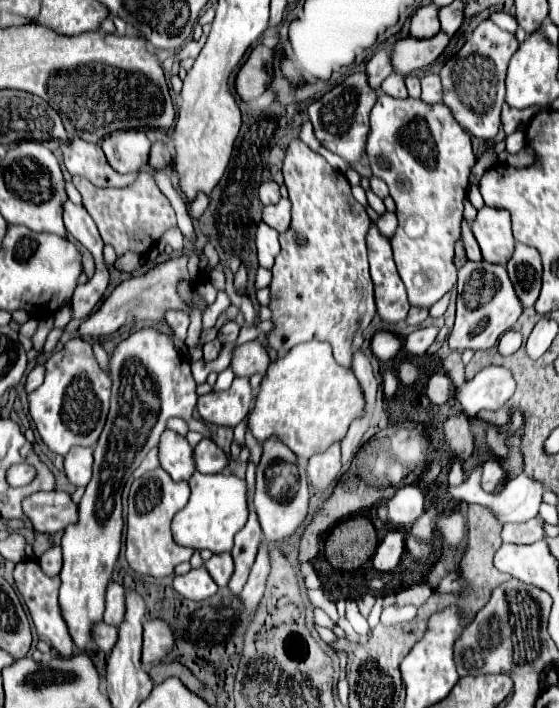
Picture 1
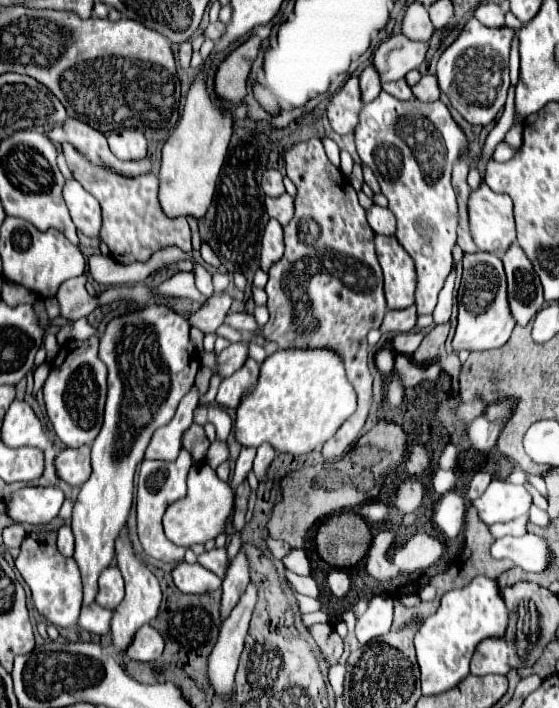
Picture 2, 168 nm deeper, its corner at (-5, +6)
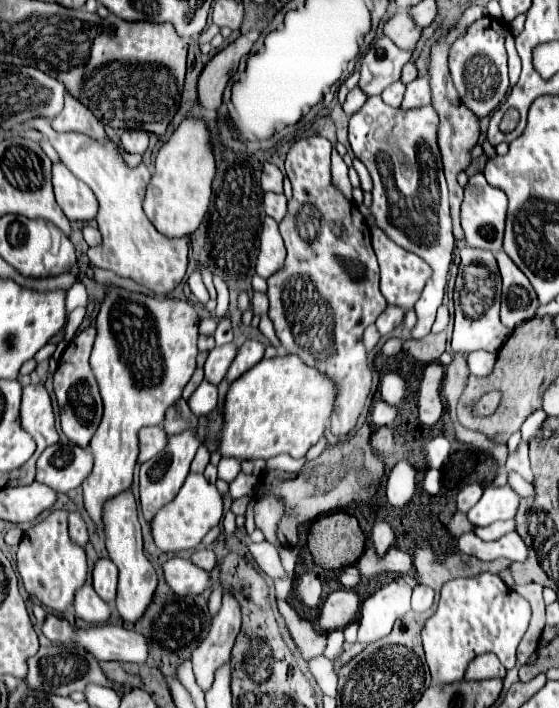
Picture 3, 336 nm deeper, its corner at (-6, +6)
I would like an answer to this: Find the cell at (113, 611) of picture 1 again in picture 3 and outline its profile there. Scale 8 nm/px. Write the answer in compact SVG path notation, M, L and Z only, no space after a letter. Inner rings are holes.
M99 559L95 563L93 587L103 601L107 601L107 603L115 601L115 595L117 595L117 567L111 559Z

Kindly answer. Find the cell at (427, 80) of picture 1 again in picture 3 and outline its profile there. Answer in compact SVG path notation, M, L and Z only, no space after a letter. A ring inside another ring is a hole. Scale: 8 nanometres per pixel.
M419 77L407 85L401 109L415 109L431 103L431 87L427 77Z

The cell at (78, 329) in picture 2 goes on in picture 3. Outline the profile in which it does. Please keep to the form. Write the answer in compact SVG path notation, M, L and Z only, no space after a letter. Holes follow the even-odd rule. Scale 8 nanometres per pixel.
M83 282L76 283L67 291L65 304L67 315L78 306L87 307L88 293Z

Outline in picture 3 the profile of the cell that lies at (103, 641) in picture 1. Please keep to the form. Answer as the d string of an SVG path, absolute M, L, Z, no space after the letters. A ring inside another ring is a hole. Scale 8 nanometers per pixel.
M85 583L83 589L75 595L75 615L89 625L103 625L109 621L109 605L95 593L91 583Z

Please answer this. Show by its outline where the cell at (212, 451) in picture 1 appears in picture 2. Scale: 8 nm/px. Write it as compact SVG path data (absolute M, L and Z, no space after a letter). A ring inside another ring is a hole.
M192 423L190 429L186 429L186 433L182 435L182 445L186 451L192 453L194 461L204 461L206 451L210 447L206 435L204 435L204 427L198 423Z

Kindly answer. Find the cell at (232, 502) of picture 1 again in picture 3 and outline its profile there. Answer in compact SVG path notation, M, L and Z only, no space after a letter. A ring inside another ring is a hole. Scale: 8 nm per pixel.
M189 473L179 495L163 509L159 509L159 513L155 515L151 523L151 533L153 533L155 545L165 553L195 549L201 543L201 539L213 527L219 525L221 517L223 517L223 495L201 473Z

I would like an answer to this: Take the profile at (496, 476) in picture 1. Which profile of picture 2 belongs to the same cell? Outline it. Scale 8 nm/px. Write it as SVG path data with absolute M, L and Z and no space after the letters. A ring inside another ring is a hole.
M476 473L474 475L474 479L470 481L470 485L468 485L468 491L466 491L466 499L468 501L474 501L474 499L478 499L484 491L486 491L486 487L488 487L488 483L492 481L492 477L488 475L488 473Z

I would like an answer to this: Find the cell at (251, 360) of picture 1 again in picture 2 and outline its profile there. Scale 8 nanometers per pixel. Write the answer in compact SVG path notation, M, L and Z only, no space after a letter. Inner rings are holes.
M244 341L232 343L230 347L226 347L216 357L216 371L218 371L218 375L220 377L230 377L232 373L236 373L244 365L246 357L248 357L248 345Z

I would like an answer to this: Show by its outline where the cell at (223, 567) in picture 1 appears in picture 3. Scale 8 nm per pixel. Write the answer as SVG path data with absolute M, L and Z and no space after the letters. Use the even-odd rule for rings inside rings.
M197 549L191 555L191 561L205 571L213 571L217 567L217 555L211 549Z

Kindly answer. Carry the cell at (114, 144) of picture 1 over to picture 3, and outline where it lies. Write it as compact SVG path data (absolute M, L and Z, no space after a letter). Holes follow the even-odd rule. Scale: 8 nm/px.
M126 129L121 135L121 145L127 153L145 153L149 145L149 135L140 129Z

